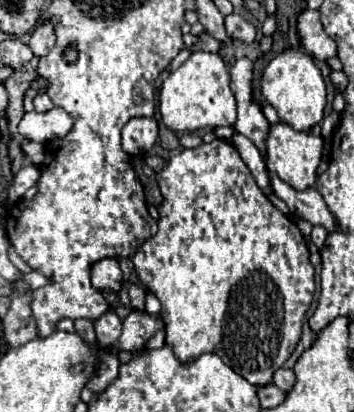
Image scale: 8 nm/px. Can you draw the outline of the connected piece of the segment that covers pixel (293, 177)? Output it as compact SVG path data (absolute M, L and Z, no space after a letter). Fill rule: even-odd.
M288 124L270 126L270 136L266 140L266 146L268 146L266 166L268 166L268 170L276 172L280 176L280 180L290 184L294 190L314 188L316 180L318 180L316 170L322 160L322 144L324 142L320 136L314 136L310 132L298 132Z

